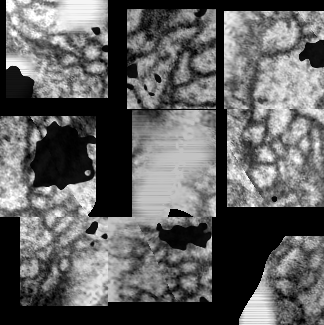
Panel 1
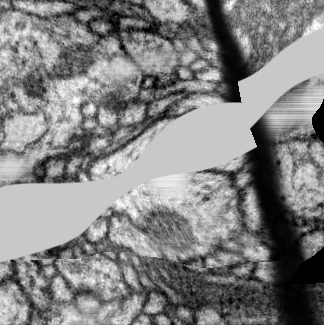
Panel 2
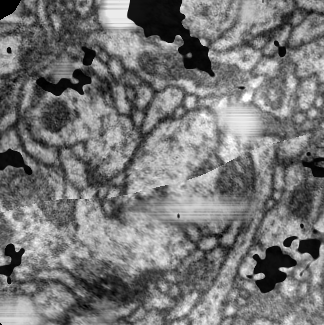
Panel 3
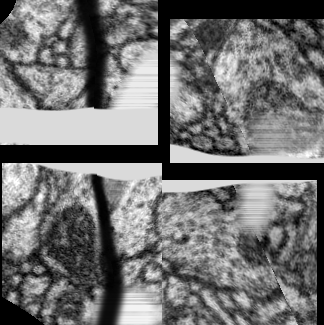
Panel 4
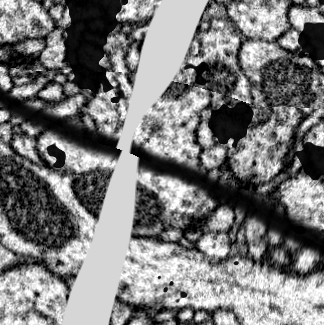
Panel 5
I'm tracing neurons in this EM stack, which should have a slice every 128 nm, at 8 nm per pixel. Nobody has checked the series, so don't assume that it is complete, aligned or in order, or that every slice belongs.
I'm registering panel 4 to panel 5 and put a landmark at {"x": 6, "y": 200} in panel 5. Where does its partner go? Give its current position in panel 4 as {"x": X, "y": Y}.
{"x": 63, "y": 272}

